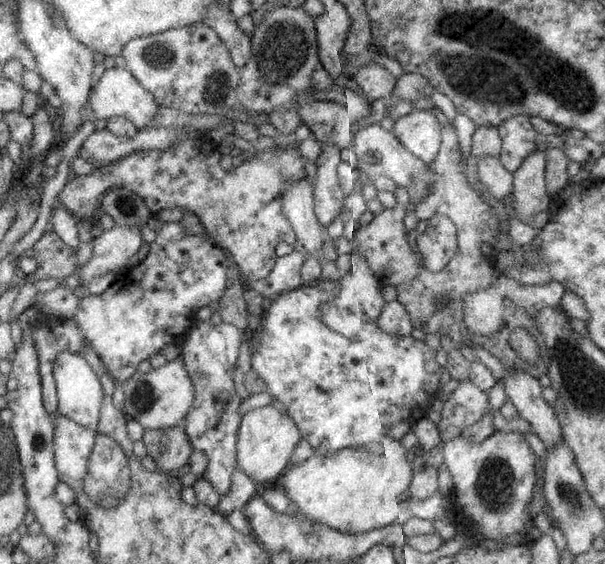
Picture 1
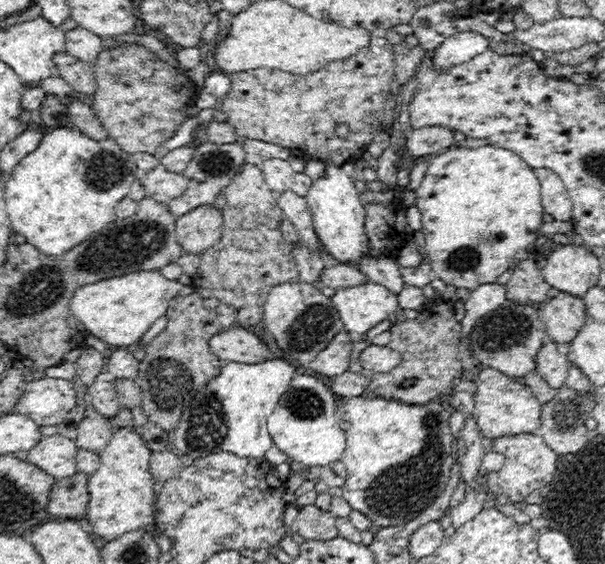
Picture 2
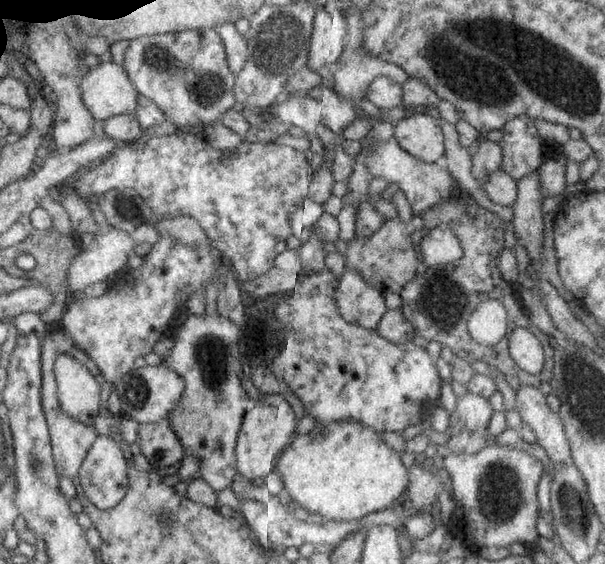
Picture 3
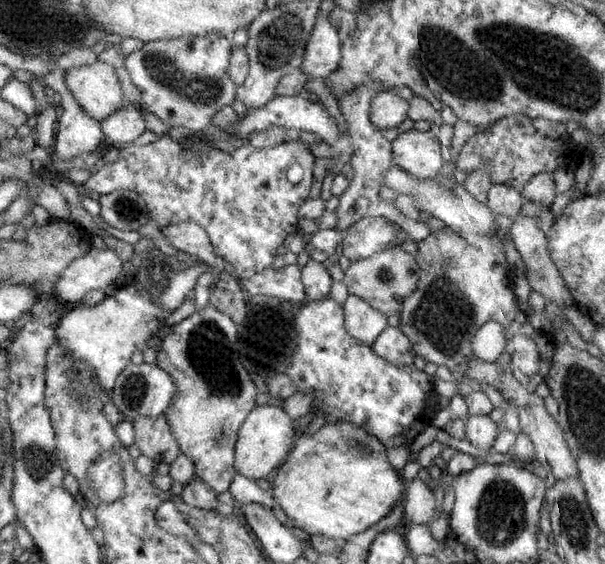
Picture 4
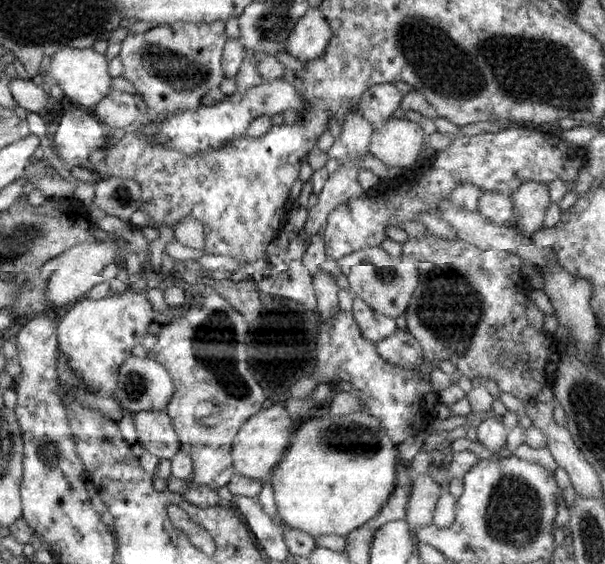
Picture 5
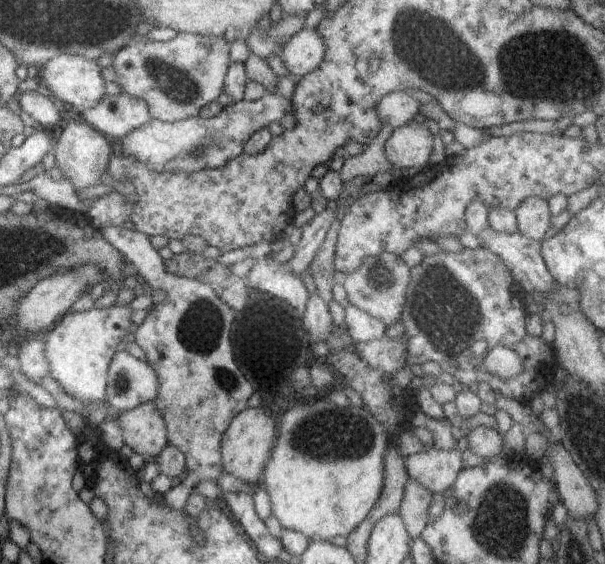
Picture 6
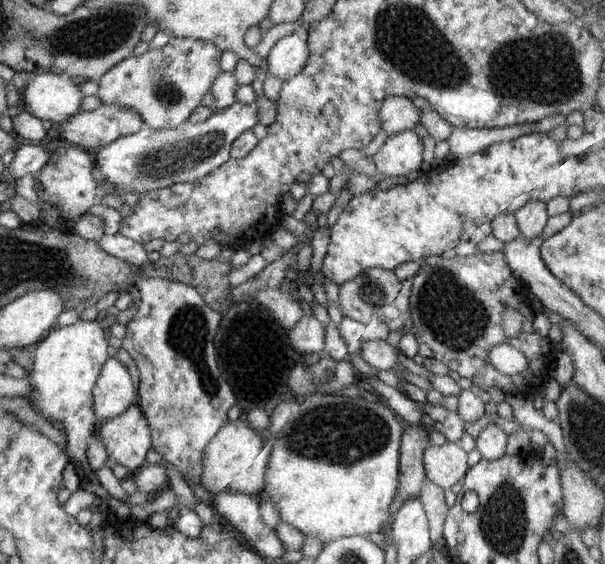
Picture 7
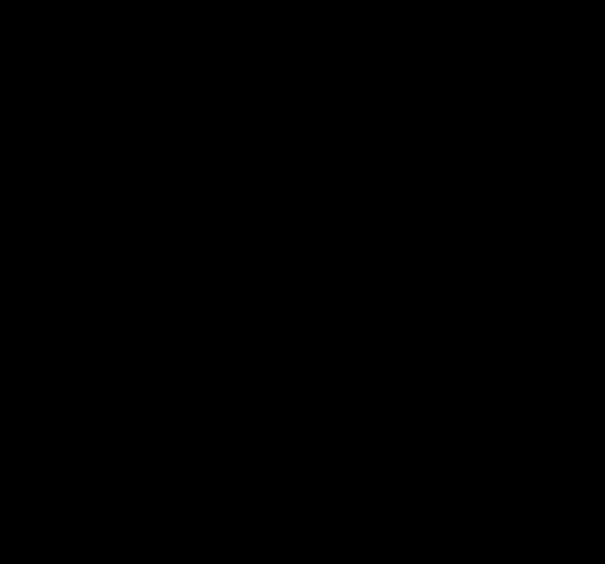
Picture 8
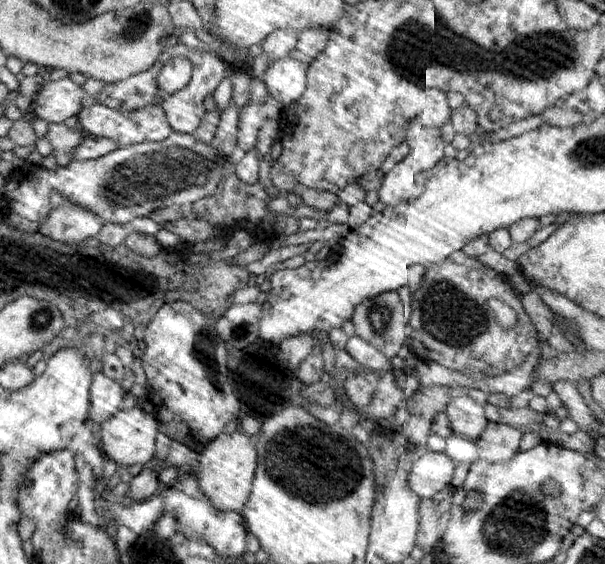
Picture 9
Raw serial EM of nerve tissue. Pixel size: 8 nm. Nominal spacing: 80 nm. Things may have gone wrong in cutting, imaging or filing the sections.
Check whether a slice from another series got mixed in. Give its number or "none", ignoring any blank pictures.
2

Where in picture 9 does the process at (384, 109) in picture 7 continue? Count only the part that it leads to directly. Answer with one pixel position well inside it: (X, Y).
(433, 108)

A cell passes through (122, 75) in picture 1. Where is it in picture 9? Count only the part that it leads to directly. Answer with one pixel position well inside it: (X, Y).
(59, 100)

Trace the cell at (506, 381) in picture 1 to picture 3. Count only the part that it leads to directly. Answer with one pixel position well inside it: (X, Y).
(534, 408)

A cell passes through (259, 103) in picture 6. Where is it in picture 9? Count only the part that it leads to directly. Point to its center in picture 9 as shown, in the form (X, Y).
(126, 185)

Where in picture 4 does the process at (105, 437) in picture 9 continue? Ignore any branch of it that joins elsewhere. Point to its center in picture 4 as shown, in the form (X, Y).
(153, 439)

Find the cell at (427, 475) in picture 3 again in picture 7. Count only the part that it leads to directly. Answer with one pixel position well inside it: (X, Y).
(433, 498)

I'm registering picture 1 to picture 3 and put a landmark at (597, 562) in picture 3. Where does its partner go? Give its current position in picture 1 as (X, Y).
(594, 559)

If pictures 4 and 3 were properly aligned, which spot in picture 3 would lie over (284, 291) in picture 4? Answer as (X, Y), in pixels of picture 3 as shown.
(282, 291)

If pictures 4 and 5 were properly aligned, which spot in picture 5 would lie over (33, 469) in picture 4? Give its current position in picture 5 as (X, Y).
(44, 461)

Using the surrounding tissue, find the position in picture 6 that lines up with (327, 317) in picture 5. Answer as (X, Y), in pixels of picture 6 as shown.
(315, 311)

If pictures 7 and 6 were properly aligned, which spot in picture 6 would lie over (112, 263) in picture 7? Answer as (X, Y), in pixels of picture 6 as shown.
(122, 257)

